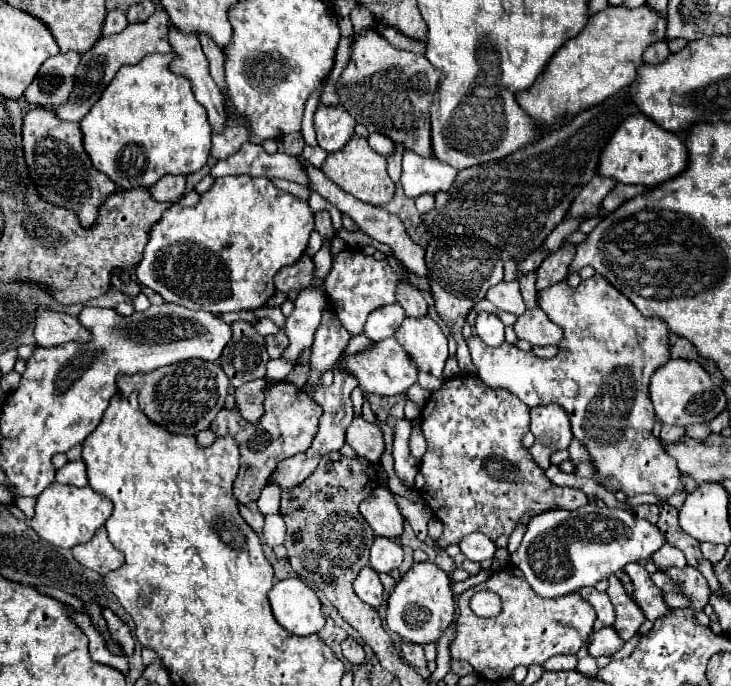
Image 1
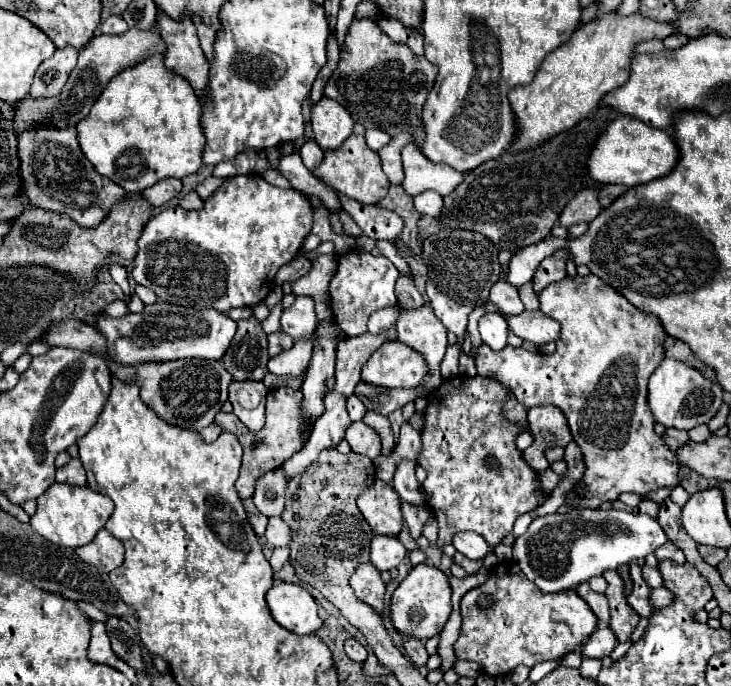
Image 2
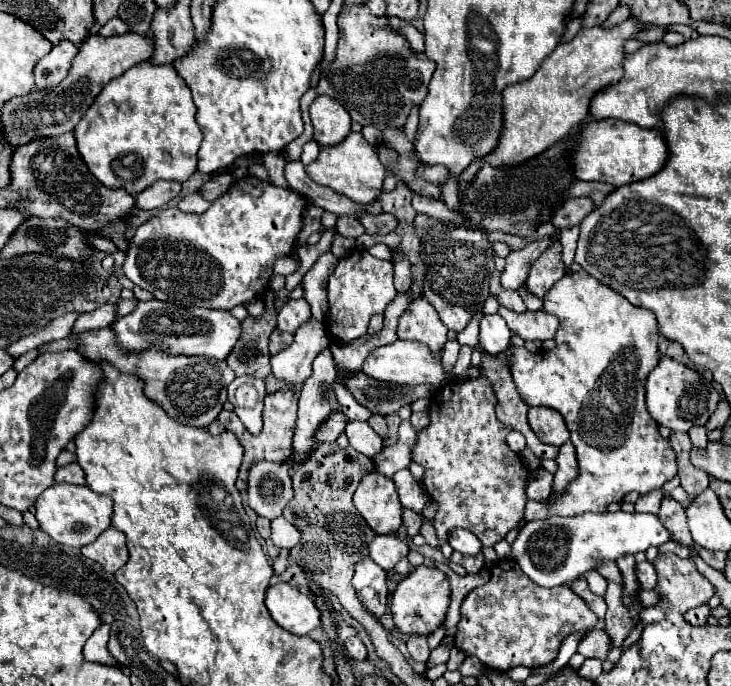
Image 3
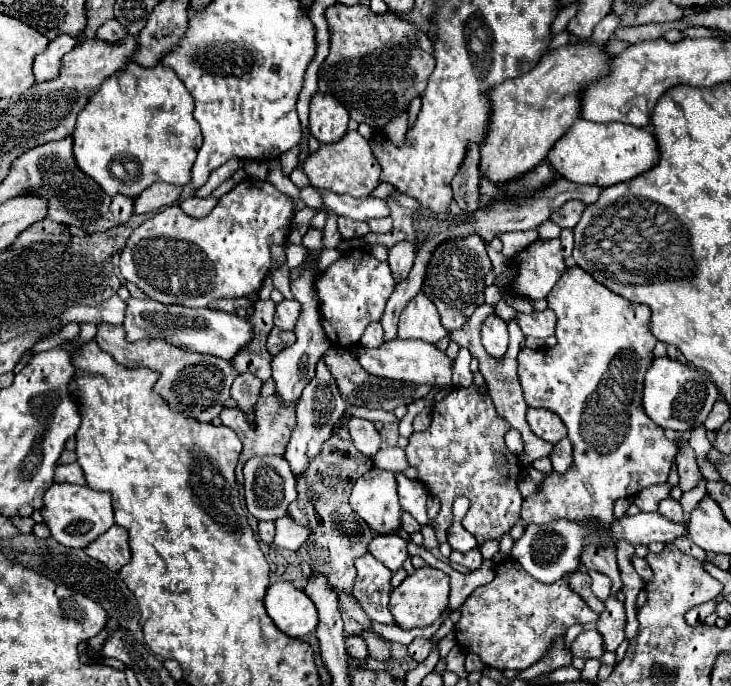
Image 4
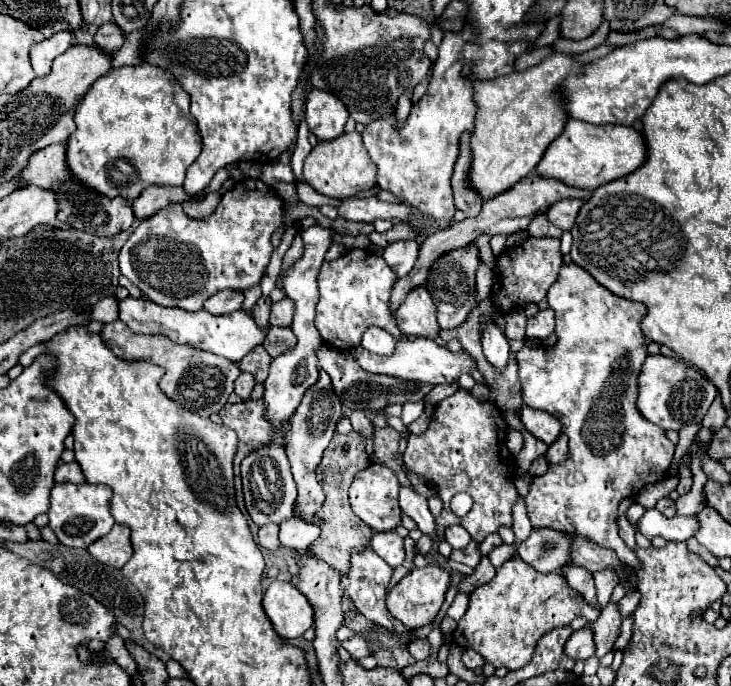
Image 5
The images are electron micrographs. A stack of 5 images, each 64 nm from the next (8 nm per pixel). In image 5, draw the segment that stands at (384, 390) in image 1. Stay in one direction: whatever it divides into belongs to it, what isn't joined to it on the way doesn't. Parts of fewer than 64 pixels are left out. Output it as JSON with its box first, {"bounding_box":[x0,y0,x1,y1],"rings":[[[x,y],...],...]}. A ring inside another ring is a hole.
{"bounding_box":[350,338,476,386],"rings":[[[402,338],[398,340],[396,352],[392,356],[376,356],[372,352],[368,352],[362,346],[354,347],[350,353],[358,364],[372,374],[386,374],[386,376],[394,376],[394,378],[402,378],[402,380],[414,380],[414,382],[430,382],[432,386],[436,384],[446,384],[446,382],[456,382],[460,378],[460,374],[472,374],[476,370],[476,360],[460,350],[460,352],[450,352],[446,346],[438,346],[436,340],[408,340]]]}

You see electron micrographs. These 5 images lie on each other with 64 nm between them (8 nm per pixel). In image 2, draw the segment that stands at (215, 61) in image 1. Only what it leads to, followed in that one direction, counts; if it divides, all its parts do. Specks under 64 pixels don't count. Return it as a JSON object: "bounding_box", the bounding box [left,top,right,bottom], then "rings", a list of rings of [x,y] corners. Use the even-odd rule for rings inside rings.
{"bounding_box":[192,16,216,60],"rings":[[[194,16],[192,20],[194,20],[196,30],[198,30],[200,46],[202,46],[204,54],[206,54],[206,58],[210,60],[210,58],[212,58],[212,44],[214,44],[214,40],[216,40],[216,32],[214,32],[208,24],[202,24],[202,18],[200,18],[200,16]]]}

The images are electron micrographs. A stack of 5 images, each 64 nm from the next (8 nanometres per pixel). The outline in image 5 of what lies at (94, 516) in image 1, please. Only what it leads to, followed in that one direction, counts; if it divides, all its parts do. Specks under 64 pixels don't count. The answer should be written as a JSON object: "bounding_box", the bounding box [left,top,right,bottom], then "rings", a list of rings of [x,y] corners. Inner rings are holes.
{"bounding_box":[48,482,114,548],"rings":[[[88,482],[54,484],[50,494],[52,506],[48,510],[48,518],[50,518],[50,528],[54,530],[58,540],[70,548],[86,548],[100,536],[108,534],[110,528],[114,526],[114,518],[110,516],[110,508],[108,508],[110,494],[112,492],[106,484],[88,484]]]}

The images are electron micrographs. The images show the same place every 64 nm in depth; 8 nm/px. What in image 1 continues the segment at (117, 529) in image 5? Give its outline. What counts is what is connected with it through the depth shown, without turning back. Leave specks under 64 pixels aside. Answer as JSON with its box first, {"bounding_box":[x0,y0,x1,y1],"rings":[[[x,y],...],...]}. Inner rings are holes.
{"bounding_box":[72,528,124,574],"rings":[[[100,528],[90,542],[72,548],[72,554],[82,566],[92,568],[98,574],[108,574],[124,564],[124,556],[110,544],[106,528]]]}

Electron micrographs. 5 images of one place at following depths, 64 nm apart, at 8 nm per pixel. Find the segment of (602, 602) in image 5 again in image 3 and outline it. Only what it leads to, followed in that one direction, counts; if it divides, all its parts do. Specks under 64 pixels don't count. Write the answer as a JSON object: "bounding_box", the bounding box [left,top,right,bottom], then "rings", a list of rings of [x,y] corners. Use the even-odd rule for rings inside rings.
{"bounding_box":[586,572,608,596],"rings":[[[586,572],[586,580],[590,584],[590,590],[596,594],[596,596],[604,596],[606,588],[608,588],[608,582],[604,576],[600,576],[598,572]]]}

